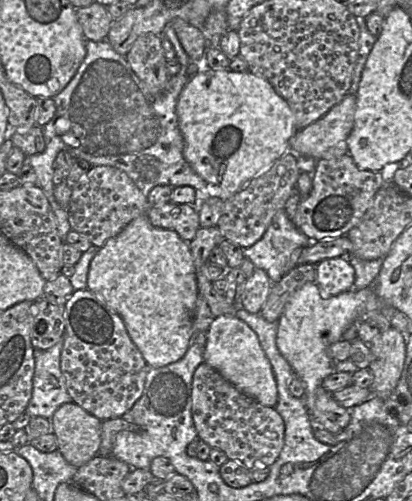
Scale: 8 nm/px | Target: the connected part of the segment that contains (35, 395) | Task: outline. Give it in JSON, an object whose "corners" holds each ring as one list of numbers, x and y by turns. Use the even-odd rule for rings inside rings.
{"corners":[[58,340,47,350,34,349,32,396,25,410,31,417,41,416,51,421,59,406,73,402,60,367,64,340]]}

